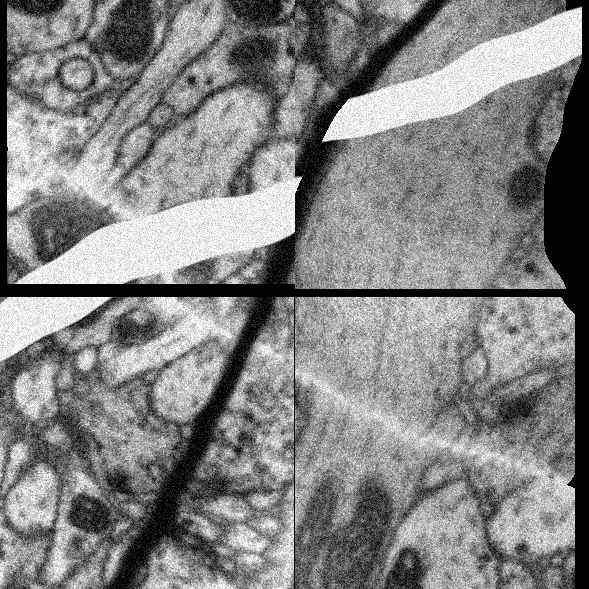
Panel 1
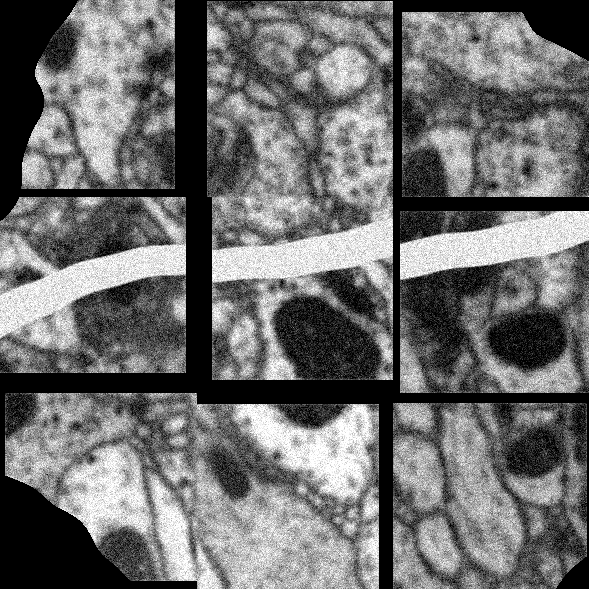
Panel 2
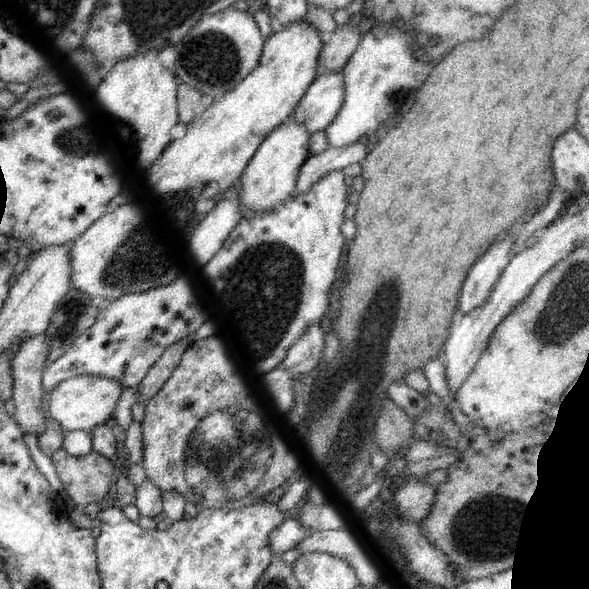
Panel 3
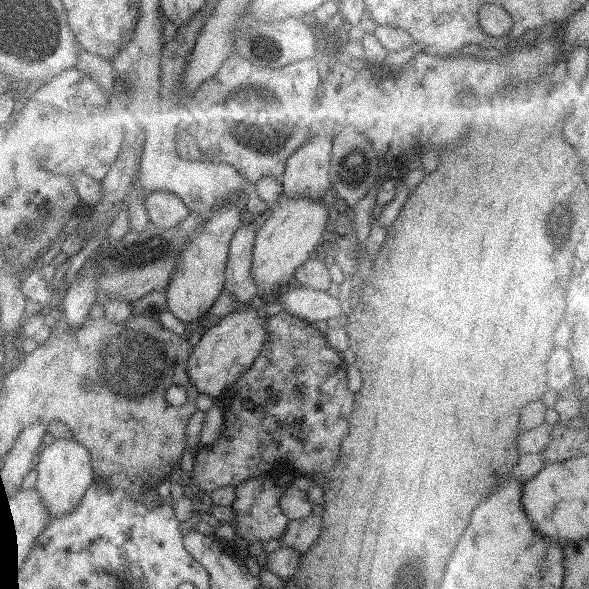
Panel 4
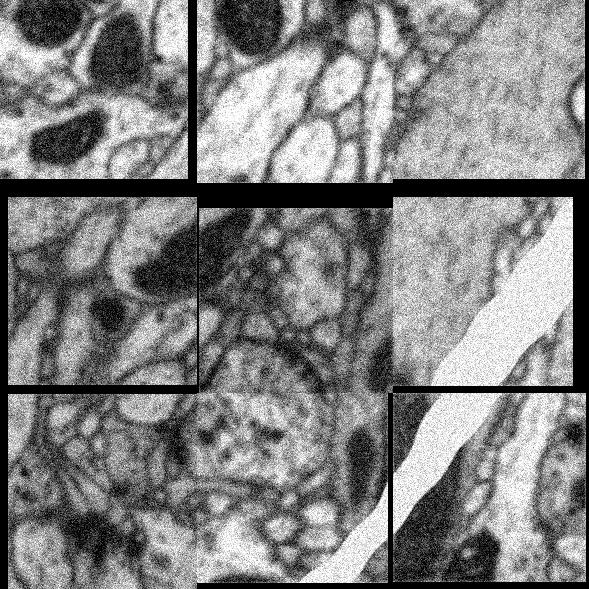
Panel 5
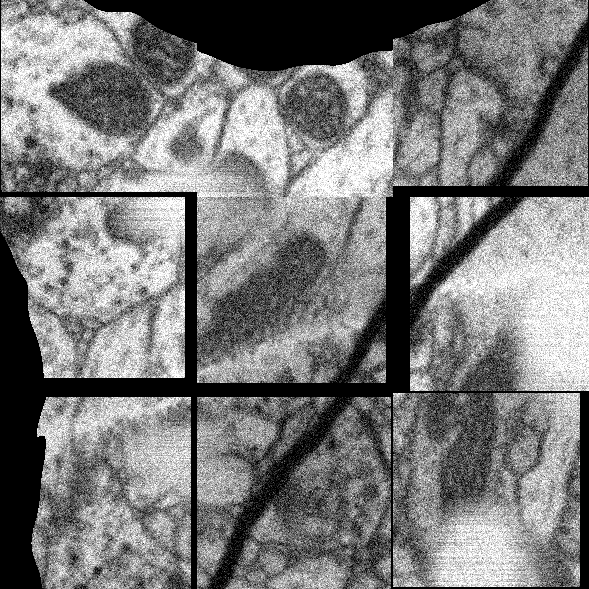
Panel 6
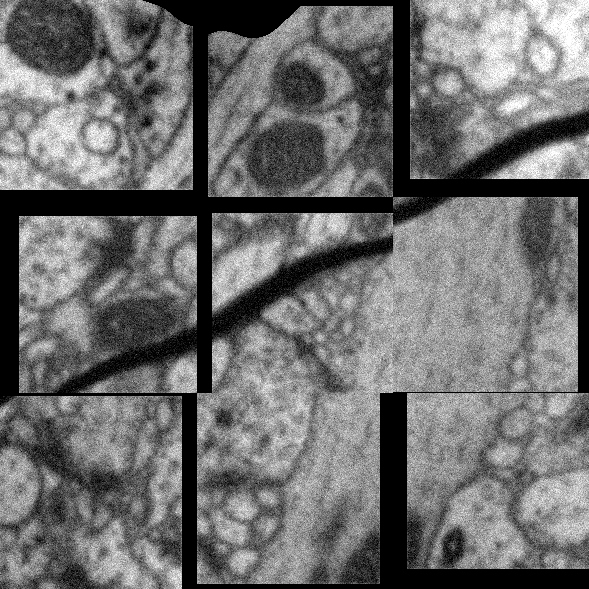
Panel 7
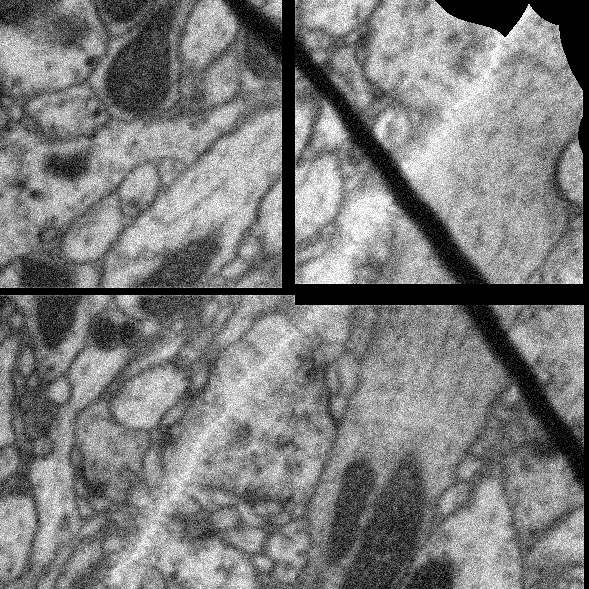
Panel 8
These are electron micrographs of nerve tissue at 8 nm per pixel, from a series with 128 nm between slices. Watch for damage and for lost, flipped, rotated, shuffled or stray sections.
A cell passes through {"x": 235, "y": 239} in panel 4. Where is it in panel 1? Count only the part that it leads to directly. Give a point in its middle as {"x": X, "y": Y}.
{"x": 117, "y": 363}

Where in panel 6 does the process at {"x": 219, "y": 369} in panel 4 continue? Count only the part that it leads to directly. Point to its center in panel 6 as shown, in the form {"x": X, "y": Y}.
{"x": 224, "y": 480}

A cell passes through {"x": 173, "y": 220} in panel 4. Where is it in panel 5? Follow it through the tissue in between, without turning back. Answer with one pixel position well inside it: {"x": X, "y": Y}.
{"x": 128, "y": 158}

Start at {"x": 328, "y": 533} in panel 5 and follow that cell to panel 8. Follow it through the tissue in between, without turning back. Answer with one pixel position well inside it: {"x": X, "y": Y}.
{"x": 281, "y": 551}

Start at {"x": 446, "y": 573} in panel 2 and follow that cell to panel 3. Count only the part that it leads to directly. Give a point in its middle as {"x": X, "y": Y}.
{"x": 324, "y": 99}

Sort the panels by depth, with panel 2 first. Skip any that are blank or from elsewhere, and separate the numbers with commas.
2, 3, 6, 5, 8, 1, 7, 4

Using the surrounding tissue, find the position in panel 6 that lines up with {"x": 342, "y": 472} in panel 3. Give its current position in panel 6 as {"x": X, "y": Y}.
{"x": 467, "y": 474}

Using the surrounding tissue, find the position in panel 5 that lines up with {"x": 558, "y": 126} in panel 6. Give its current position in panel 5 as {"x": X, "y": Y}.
{"x": 514, "y": 65}

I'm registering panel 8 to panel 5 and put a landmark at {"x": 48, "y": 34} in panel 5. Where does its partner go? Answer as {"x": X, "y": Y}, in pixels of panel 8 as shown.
{"x": 63, "y": 47}

